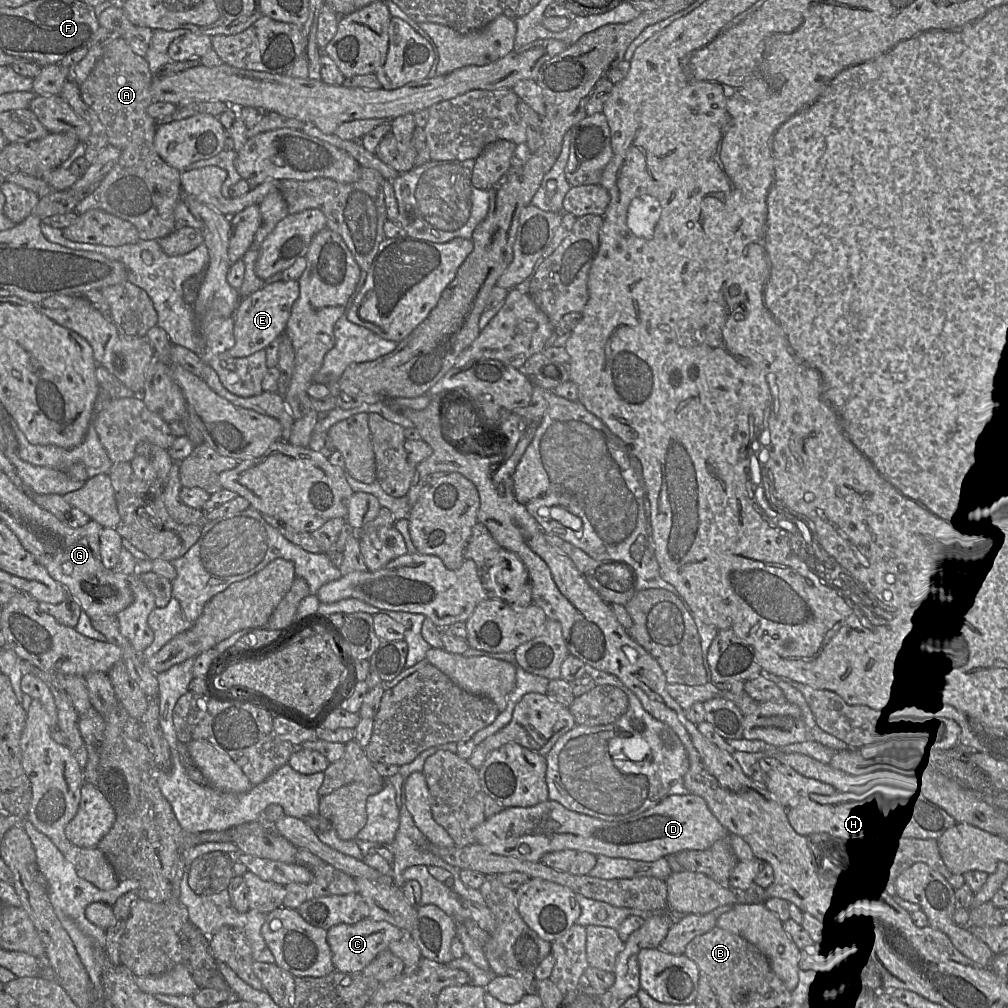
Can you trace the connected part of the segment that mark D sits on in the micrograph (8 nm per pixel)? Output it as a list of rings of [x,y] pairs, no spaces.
[[[688,792],[670,795],[642,813],[618,821],[605,821],[571,811],[559,802],[548,799],[530,807],[504,808],[474,829],[476,842],[492,853],[529,862],[539,862],[545,854],[561,850],[585,851],[594,855],[650,862],[684,850],[705,850],[726,836],[730,839],[738,861],[755,858],[748,843],[740,836],[729,833],[710,811],[702,797]]]

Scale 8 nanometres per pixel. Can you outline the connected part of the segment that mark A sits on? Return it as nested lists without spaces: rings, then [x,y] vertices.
[[[117,38],[104,47],[102,56],[80,85],[83,100],[97,114],[106,130],[108,143],[120,150],[120,157],[97,189],[80,201],[74,211],[80,215],[91,209],[100,209],[127,220],[136,227],[140,240],[160,239],[172,233],[176,229],[174,210],[183,197],[181,171],[168,165],[154,147],[157,123],[147,113],[147,108],[153,103],[150,92],[152,81],[147,60],[137,55],[123,38]]]

